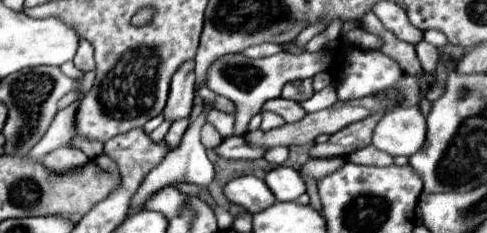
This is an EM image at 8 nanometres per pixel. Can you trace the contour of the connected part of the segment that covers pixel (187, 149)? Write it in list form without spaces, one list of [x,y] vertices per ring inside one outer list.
[[[203,101],[203,111],[201,111],[201,115],[187,127],[187,131],[185,131],[181,143],[179,143],[173,151],[169,151],[167,157],[165,157],[153,171],[149,171],[149,175],[143,179],[141,187],[139,187],[137,193],[133,195],[129,215],[141,211],[143,205],[147,203],[147,199],[151,199],[157,191],[161,191],[161,189],[165,189],[165,187],[169,187],[169,185],[177,185],[177,183],[197,183],[197,185],[201,185],[201,187],[207,187],[207,185],[211,183],[211,179],[213,179],[213,163],[207,159],[205,147],[203,147],[201,137],[199,137],[201,127],[207,123],[207,115],[209,115],[211,109],[213,109],[213,103]]]

